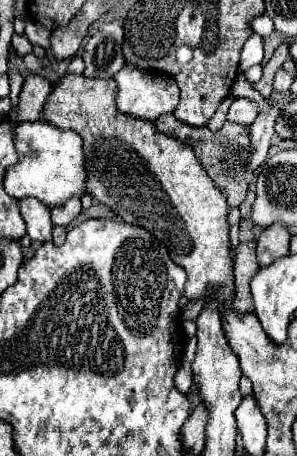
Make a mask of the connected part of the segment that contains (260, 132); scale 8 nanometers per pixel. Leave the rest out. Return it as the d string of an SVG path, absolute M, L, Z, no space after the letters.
M274 104L270 112L262 112L258 114L258 118L254 120L254 124L250 126L250 140L252 140L252 160L250 160L250 168L248 172L254 172L268 156L268 146L270 146L270 138L274 134L274 122L280 114L280 108Z

